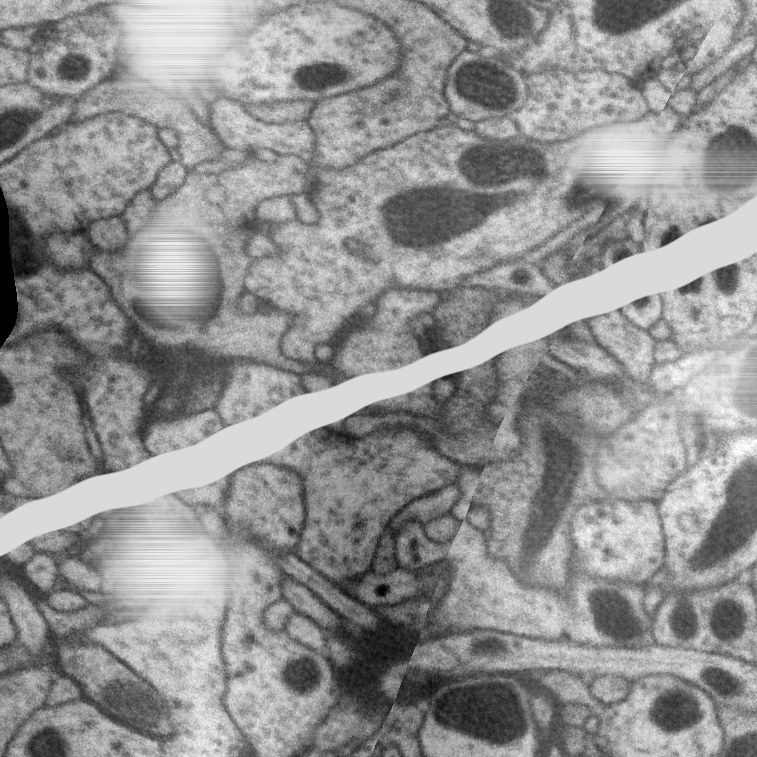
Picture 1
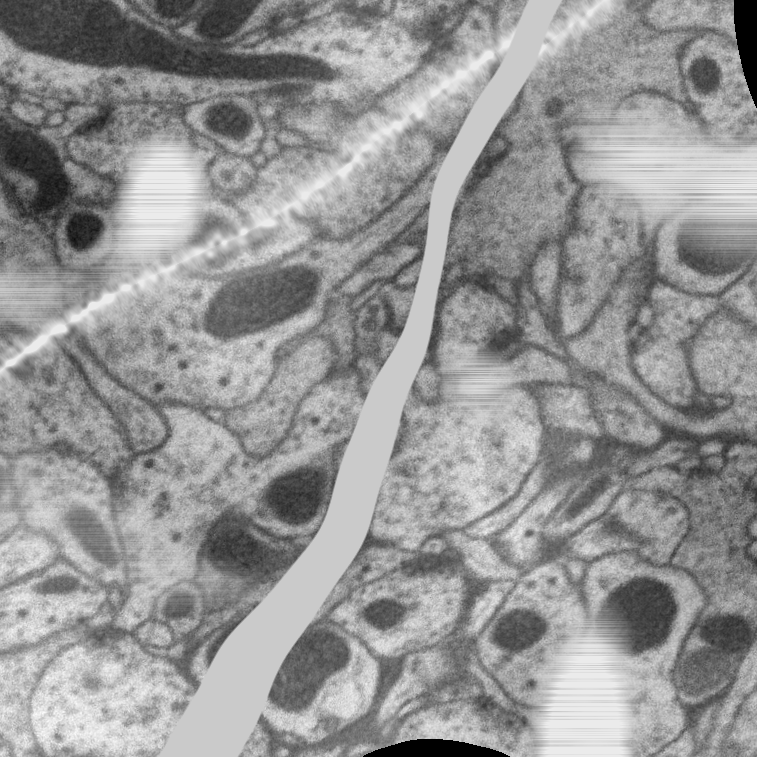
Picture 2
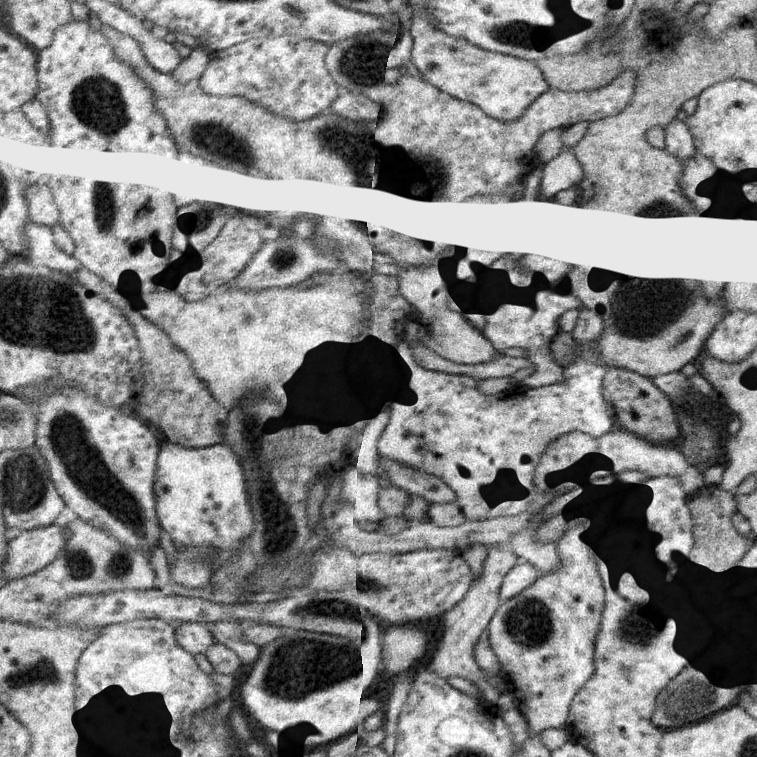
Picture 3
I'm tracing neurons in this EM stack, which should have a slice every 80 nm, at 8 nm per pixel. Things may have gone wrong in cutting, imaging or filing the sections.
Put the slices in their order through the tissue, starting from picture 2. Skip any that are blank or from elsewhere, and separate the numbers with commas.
2, 3, 1

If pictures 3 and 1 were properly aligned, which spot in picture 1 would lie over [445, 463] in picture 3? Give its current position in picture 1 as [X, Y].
[388, 504]

